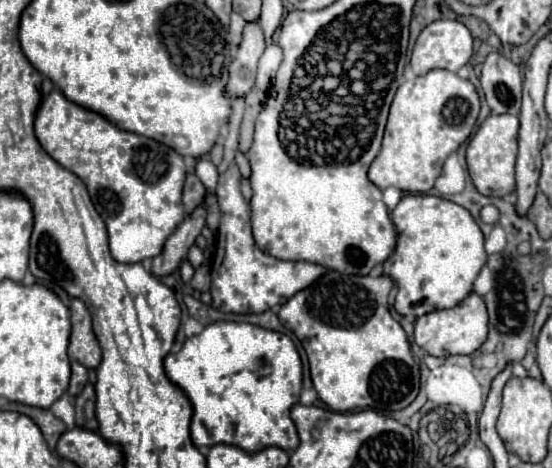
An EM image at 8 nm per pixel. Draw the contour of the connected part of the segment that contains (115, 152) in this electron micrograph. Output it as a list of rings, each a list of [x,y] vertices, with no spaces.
[[[57,88],[43,98],[37,110],[35,136],[53,160],[85,182],[107,224],[111,256],[117,262],[141,262],[163,250],[169,234],[185,218],[181,204],[183,156],[157,140],[119,130],[103,116],[69,102]]]

